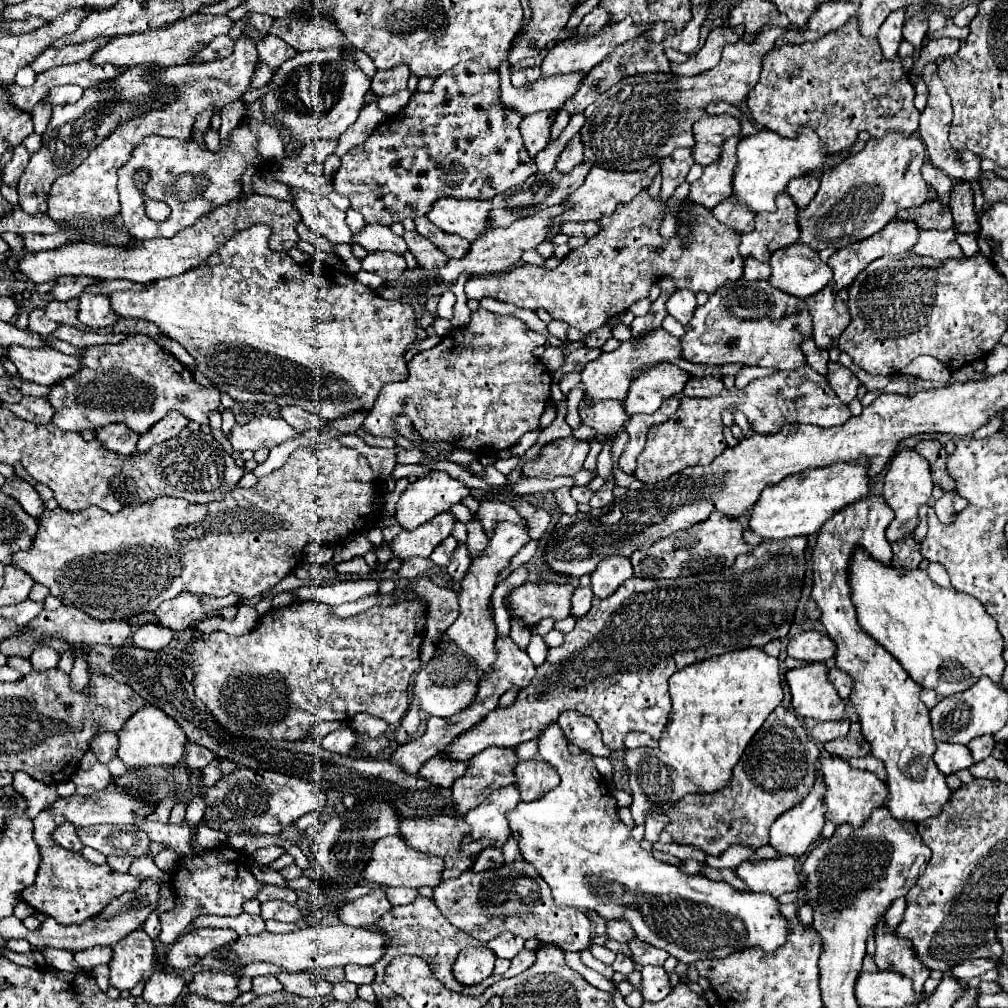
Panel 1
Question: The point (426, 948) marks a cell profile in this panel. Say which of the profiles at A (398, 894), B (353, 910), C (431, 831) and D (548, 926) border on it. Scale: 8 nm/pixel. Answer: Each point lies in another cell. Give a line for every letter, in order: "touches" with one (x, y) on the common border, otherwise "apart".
A: touches (407, 904)
B: touches (382, 915)
C: apart
D: touches (455, 925)

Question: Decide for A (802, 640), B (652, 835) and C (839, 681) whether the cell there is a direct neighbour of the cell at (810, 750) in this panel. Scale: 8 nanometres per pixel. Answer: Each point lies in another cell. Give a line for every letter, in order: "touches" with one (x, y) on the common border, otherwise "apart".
A: apart
B: touches (669, 819)
C: apart

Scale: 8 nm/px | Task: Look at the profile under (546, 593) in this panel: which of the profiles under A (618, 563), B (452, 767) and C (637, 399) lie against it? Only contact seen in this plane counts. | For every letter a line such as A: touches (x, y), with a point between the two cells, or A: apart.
A: apart
B: apart
C: apart

